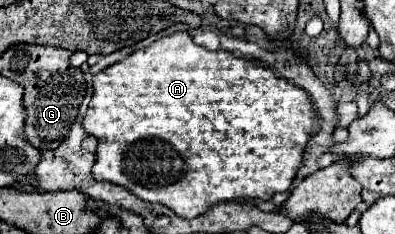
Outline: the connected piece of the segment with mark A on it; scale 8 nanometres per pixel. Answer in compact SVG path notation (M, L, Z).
M176 32L170 36L164 36L150 44L148 48L136 50L126 60L116 62L108 66L106 70L98 72L94 76L94 96L88 106L88 112L82 122L84 130L98 138L98 150L96 150L96 164L92 168L92 174L96 180L108 180L112 184L124 186L132 194L136 194L144 202L158 202L168 206L176 216L180 218L198 218L202 216L210 206L226 200L248 200L248 198L262 198L270 200L276 192L290 190L300 166L302 156L308 140L320 130L320 116L316 112L316 106L308 92L280 76L274 74L272 68L254 64L254 60L246 60L242 56L236 56L226 50L206 50L198 44L194 44L192 36L188 32Z

